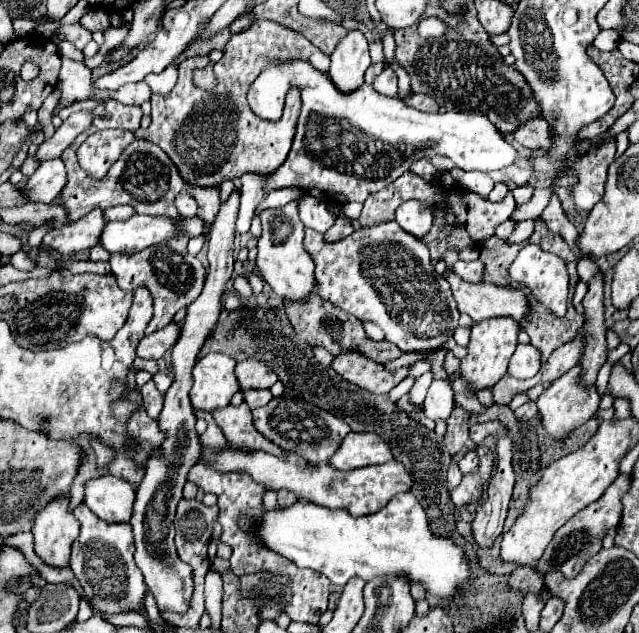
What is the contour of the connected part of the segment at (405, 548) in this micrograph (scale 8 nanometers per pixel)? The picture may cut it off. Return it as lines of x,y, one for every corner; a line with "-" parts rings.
411,492
397,494
383,510
363,518
353,518
347,510
331,510
313,502
295,502
291,508
265,512
259,524
253,518
241,518
241,526
261,538
267,548
293,560
299,568
311,568
325,574
335,586
345,586
351,578
363,578
367,582
375,576
407,574
411,582
419,580
427,592
439,596
441,600
453,600
455,592
469,580
469,562
463,550
455,546
451,538
435,538
431,534
425,510

